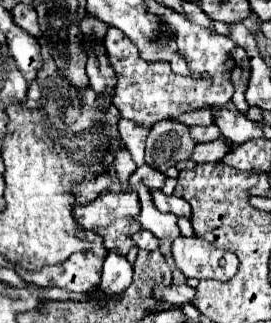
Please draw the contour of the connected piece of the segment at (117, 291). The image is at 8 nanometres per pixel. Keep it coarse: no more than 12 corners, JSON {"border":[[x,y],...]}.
{"border":[[109,252],[99,288],[117,298],[129,288],[127,258]]}

